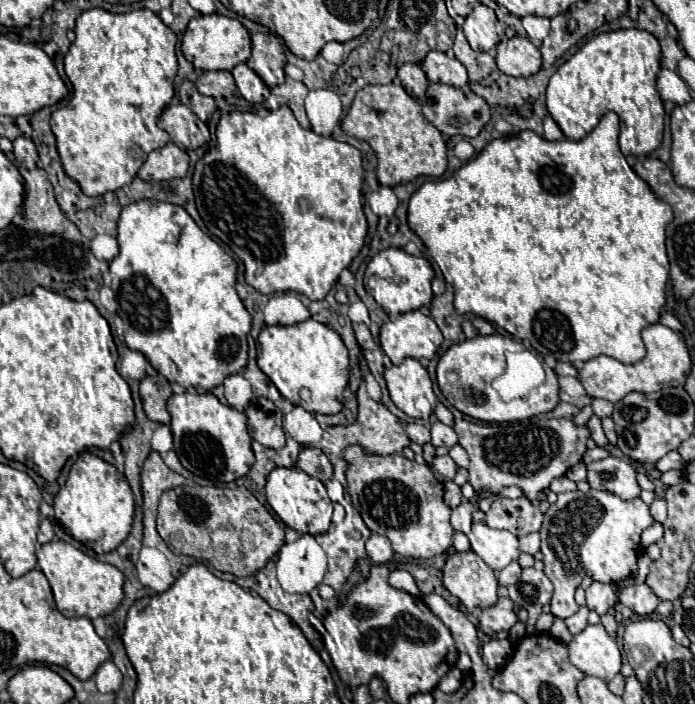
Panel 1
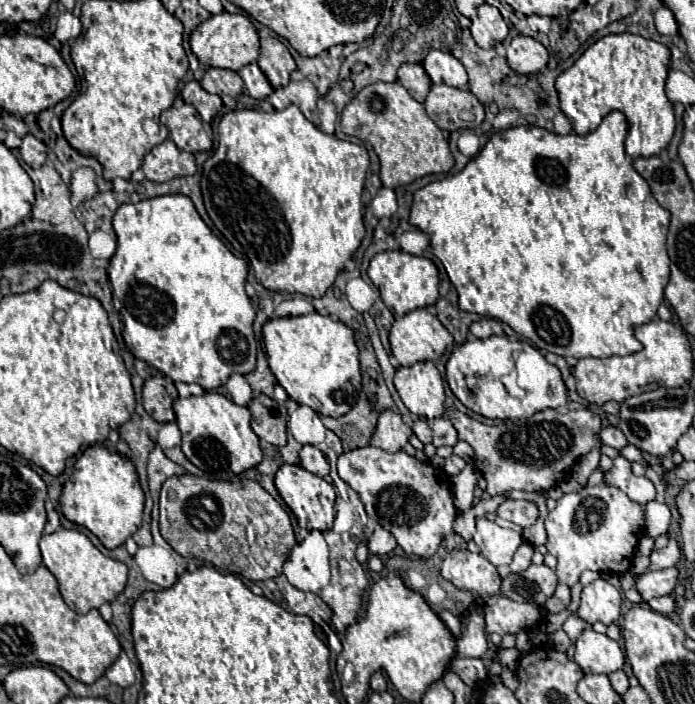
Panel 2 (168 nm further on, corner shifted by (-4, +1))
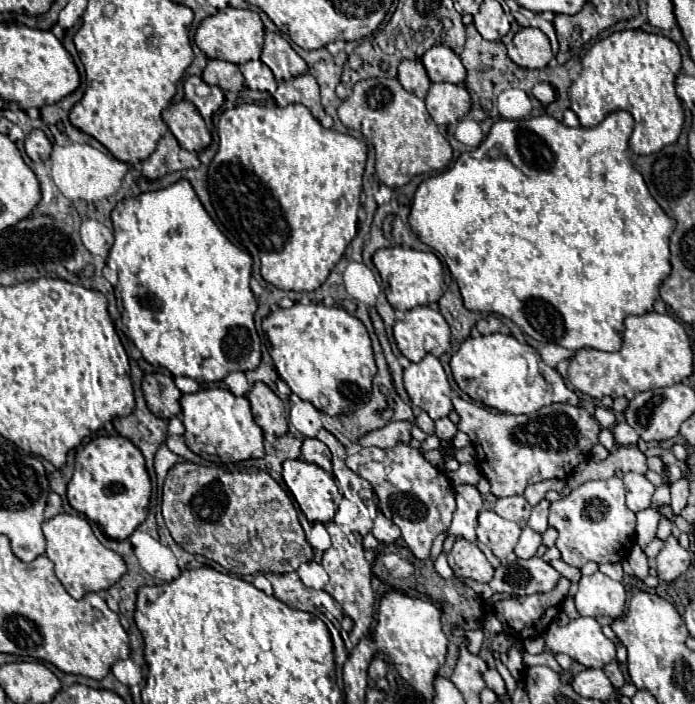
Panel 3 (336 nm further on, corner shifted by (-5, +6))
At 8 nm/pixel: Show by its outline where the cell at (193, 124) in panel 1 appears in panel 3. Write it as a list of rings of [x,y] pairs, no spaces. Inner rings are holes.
[[[181,101],[165,109],[163,121],[171,129],[179,145],[187,151],[199,153],[212,141],[211,132],[204,119],[201,119],[201,113],[189,101]]]

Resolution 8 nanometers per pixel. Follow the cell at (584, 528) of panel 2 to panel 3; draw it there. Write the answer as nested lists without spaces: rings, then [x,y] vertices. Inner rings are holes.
[[[619,477],[607,481],[587,481],[573,489],[569,497],[551,503],[549,525],[559,531],[557,549],[563,561],[573,567],[583,567],[587,561],[615,563],[623,561],[635,539],[635,513],[625,505],[625,485]]]

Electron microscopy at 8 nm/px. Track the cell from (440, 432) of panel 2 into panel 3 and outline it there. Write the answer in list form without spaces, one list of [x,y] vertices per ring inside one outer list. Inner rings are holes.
[[[443,417],[443,419],[437,419],[435,421],[435,435],[441,439],[441,441],[451,441],[457,433],[457,425],[451,423],[449,417]]]

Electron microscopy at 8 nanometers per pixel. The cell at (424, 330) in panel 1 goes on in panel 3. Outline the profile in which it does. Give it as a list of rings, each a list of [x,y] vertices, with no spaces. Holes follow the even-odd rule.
[[[415,307],[405,313],[405,319],[395,321],[393,335],[397,341],[399,351],[413,363],[419,363],[427,351],[425,351],[425,335],[431,335],[437,339],[439,353],[449,351],[451,333],[449,325],[443,319],[439,311],[433,311],[429,307]]]

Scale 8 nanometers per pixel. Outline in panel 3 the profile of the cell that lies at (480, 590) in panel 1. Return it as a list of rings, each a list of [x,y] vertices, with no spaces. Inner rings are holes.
[[[457,539],[451,553],[447,555],[451,569],[459,577],[469,577],[475,581],[491,581],[493,579],[493,567],[483,555],[483,551],[465,539]]]

